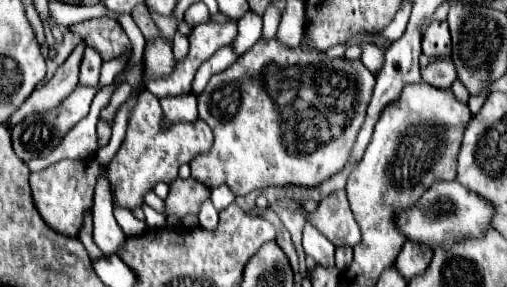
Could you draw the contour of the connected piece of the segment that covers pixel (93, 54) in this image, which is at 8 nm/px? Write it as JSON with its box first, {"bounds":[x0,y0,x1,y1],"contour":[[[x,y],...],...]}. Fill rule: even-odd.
{"bounds":[79,48,103,86],"contour":[[[95,48],[85,50],[85,58],[81,62],[81,74],[79,74],[79,82],[85,86],[95,86],[100,79],[101,65],[103,64],[101,54]]]}

